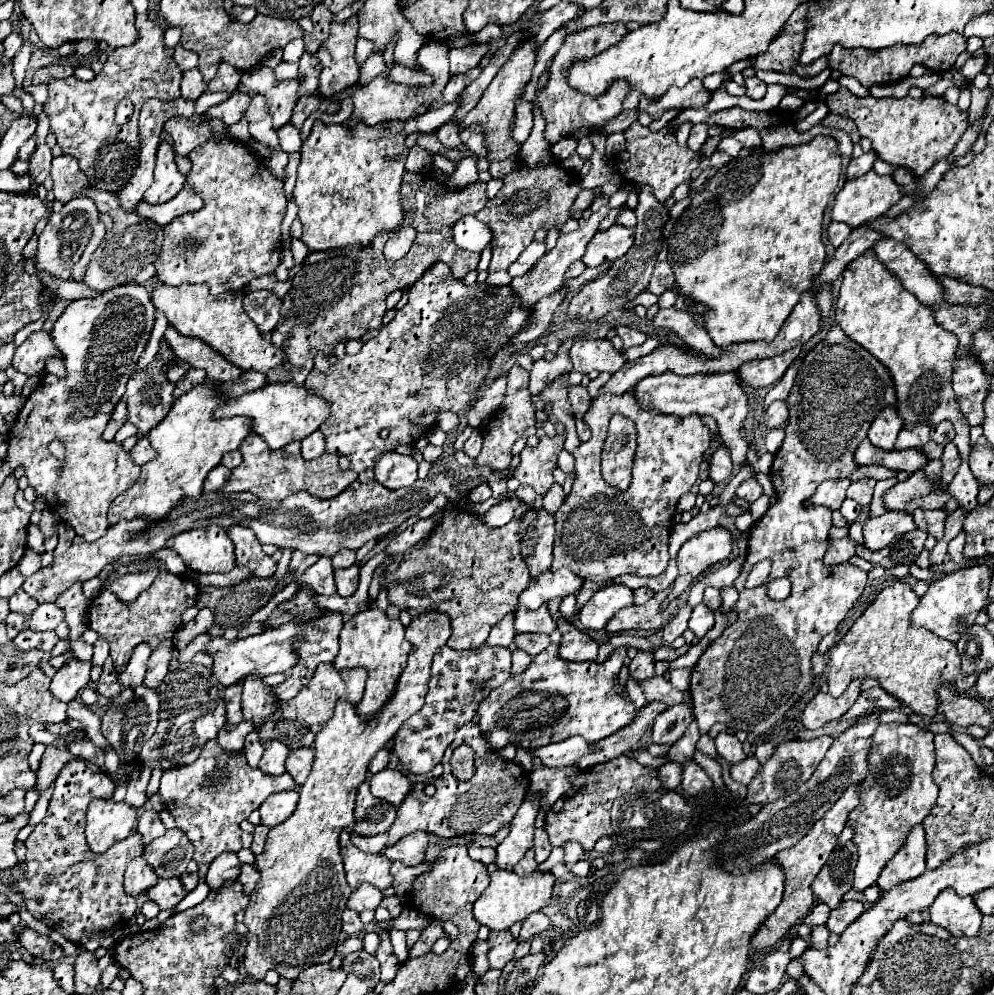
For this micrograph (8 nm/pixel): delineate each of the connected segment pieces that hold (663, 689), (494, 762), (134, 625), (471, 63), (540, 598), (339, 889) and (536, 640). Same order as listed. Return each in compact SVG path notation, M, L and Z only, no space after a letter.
M652 677L650 681L642 681L640 687L644 689L648 701L664 701L668 707L682 703L688 695L688 691L676 689L666 677Z
M466 723L456 731L452 747L460 745L470 745L476 753L474 777L470 781L456 781L454 785L440 785L432 797L424 793L426 785L414 785L404 803L398 807L396 821L388 831L388 845L394 845L402 837L412 835L416 831L434 833L438 837L462 837L470 833L496 835L504 825L512 821L528 793L528 773L520 765L506 761L496 753L490 753L488 757L486 739L474 723Z
M162 565L152 587L148 591L144 591L130 605L118 601L116 595L106 589L98 597L94 597L90 603L90 609L88 609L88 621L90 621L88 627L94 629L100 637L108 639L110 657L114 659L116 669L122 671L128 665L128 661L132 657L132 649L136 645L148 643L152 649L156 649L156 645L160 645L160 641L164 641L164 637L170 639L176 633L176 629L182 627L182 613L188 607L196 605L196 597L198 597L198 585L194 581L190 581L184 575L172 575Z
M482 43L482 45L470 45L470 47L462 47L462 49L450 49L448 51L448 59L450 59L450 73L458 75L458 73L466 73L470 69L474 69L482 57L488 53L490 43Z
M570 569L546 571L536 581L530 581L530 587L520 595L518 605L538 609L550 599L564 599L566 595L578 595L582 585L584 585L584 579L576 577Z
M432 611L414 619L406 629L412 653L388 705L372 721L364 721L356 715L352 703L340 699L332 719L316 735L314 769L300 789L298 807L288 821L270 829L266 847L254 861L260 871L260 883L250 895L244 917L244 925L248 927L244 969L248 977L264 979L270 969L276 969L280 977L296 979L304 967L328 963L336 955L342 935L340 913L352 895L344 877L338 837L340 831L354 829L356 785L364 783L374 753L386 747L386 741L394 739L400 725L422 709L432 657L446 645L450 635L452 627L446 613Z
M524 633L524 635L516 635L516 645L518 649L526 651L530 657L536 657L542 649L546 649L550 645L548 635L536 635L536 633Z

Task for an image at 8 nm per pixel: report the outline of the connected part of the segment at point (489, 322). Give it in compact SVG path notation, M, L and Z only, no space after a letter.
M442 261L434 263L408 289L408 295L408 305L396 311L394 321L384 325L378 337L364 343L358 355L346 355L334 363L328 373L310 371L304 385L330 405L330 415L320 425L320 431L326 437L326 453L348 457L350 469L356 473L372 469L382 453L394 451L402 443L414 445L436 427L436 413L466 409L466 405L476 399L474 393L478 387L486 381L492 357L532 321L532 307L522 307L508 285L466 285L462 279L452 277L450 267Z

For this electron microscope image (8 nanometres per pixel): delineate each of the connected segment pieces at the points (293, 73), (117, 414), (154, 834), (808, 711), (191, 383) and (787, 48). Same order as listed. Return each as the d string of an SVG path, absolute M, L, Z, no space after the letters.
M282 61L282 63L274 69L274 73L276 73L276 77L281 80L296 79L298 78L298 70L298 63L288 63Z
M120 401L120 403L116 405L114 413L112 413L112 419L110 419L110 423L108 423L108 429L104 431L104 439L106 439L106 441L112 441L114 435L118 433L118 429L126 423L126 419L128 419L128 409L126 409L124 401Z
M150 809L150 811L144 811L144 813L140 815L140 819L138 819L138 831L140 831L142 837L144 837L144 845L148 845L148 843L152 843L154 839L162 837L162 835L166 833L166 827L162 825L162 821L160 821L160 817L158 817L158 811Z
M854 679L838 699L830 697L830 693L816 693L802 713L802 725L806 729L818 729L828 721L840 719L858 699L860 685L862 685L862 679Z
M190 369L178 383L176 383L176 389L174 389L174 397L182 397L184 393L188 393L190 389L202 385L206 381L206 373L200 371L200 369Z
M812 1L800 5L796 9L796 15L792 15L790 23L796 27L794 35L788 35L788 23L778 33L776 41L770 43L766 53L760 53L754 57L754 69L770 69L770 71L782 71L792 73L792 65L798 63L798 57L802 53L802 41L804 41L804 11L808 11Z

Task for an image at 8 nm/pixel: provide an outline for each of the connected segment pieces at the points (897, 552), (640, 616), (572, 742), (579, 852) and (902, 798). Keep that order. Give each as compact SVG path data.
M914 529L910 533L904 533L904 537L898 537L896 541L892 541L892 545L880 549L880 551L870 551L870 549L864 549L862 545L856 545L856 551L860 557L868 559L872 565L892 569L902 563L912 563L916 559L916 555L922 551L926 537L928 535L924 531Z
M670 587L666 591L654 593L654 597L650 601L646 601L644 605L630 605L630 607L624 607L624 609L616 611L614 617L608 621L608 627L604 627L604 631L606 633L618 633L618 631L630 631L630 629L662 629L672 619L672 615L676 615L676 609L678 609L678 601L676 599L670 601L668 609L664 609L664 611L660 609L662 601L668 597L668 591L670 591Z
M570 737L560 743L550 743L546 747L540 747L534 751L534 755L546 765L546 767L568 767L582 755L586 755L592 749L588 741L582 737Z
M566 843L564 845L564 851L566 851L566 857L564 857L564 865L568 867L568 869L572 869L572 865L574 863L578 863L580 859L584 859L586 855L584 855L584 849L578 845L578 843Z
M880 723L872 735L872 749L868 755L868 775L858 785L858 797L860 805L850 813L846 825L854 829L852 843L858 847L858 865L854 873L854 889L864 891L866 887L874 885L880 871L888 865L888 861L898 853L898 849L904 845L908 833L914 825L922 823L924 817L930 813L932 805L936 805L938 789L932 781L932 771L936 765L936 753L934 753L934 733L920 729L910 723Z

